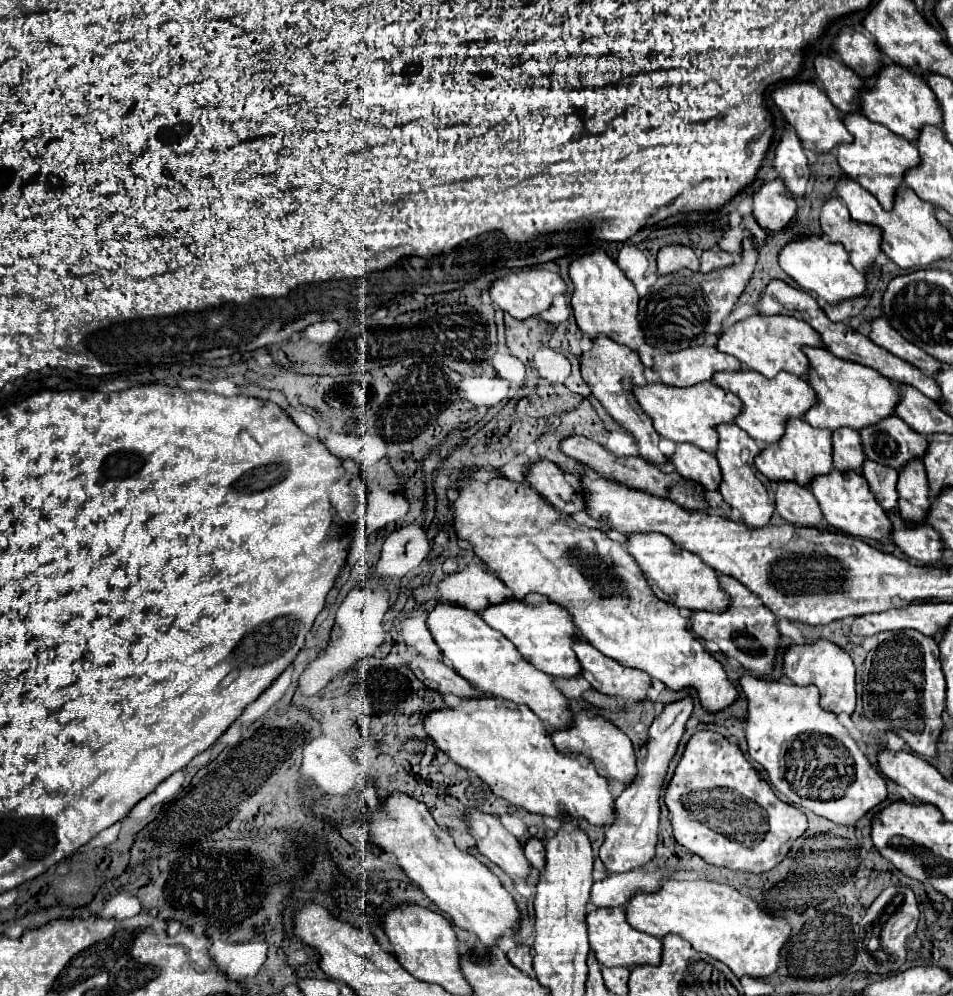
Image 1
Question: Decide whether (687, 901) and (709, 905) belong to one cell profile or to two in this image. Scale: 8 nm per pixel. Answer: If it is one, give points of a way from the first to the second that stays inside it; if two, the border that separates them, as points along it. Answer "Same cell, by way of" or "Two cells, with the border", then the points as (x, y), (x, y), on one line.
Same cell, by way of (697, 906)

